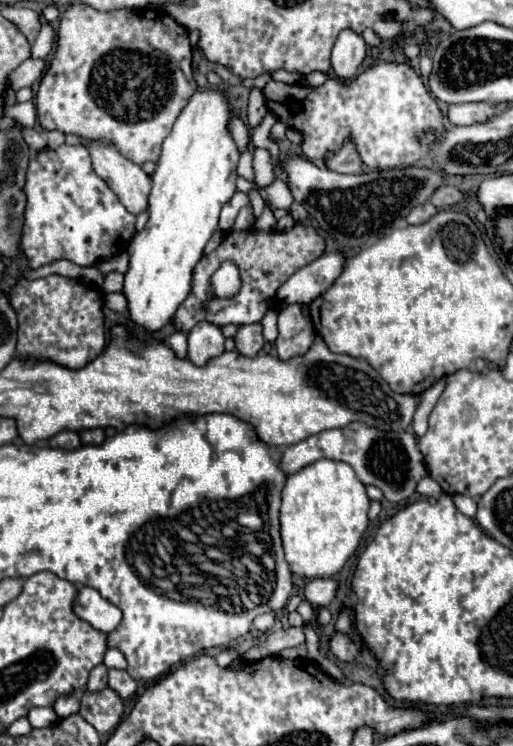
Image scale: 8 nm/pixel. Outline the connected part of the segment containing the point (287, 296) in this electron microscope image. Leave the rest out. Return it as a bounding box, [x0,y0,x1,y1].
[278,251,346,303]

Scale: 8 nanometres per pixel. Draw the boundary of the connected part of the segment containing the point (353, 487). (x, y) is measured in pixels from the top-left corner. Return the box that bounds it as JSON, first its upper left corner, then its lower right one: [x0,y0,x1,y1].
[280,459,368,579]

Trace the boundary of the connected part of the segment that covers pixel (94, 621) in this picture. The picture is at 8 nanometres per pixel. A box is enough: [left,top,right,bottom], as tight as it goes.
[72,587,122,633]

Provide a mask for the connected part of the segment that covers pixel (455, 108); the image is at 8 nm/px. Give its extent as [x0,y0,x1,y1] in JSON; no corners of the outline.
[446,103,496,125]

